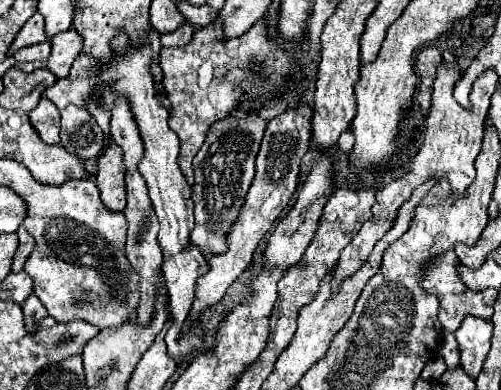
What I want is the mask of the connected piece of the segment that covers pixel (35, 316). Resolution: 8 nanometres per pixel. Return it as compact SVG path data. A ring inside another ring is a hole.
M30 295L30 297L22 303L22 311L24 311L24 325L26 325L28 333L38 331L38 323L48 315L36 295Z

